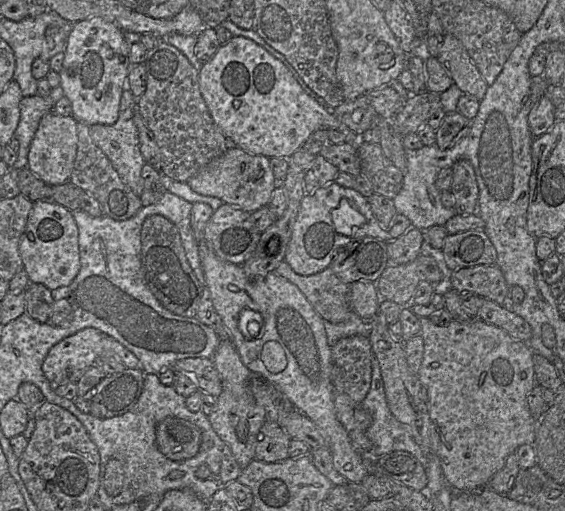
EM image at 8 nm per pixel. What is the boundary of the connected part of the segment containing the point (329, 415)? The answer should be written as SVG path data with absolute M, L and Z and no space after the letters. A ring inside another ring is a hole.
M193 203L190 224L198 246L205 285L210 291L218 321L226 331L226 337L233 343L241 361L253 376L275 385L316 425L331 452L334 468L349 482L360 483L369 472L364 465L363 454L353 447L346 430L335 414L334 385L331 381L331 346L327 341L324 319L296 285L274 271L257 279L250 279L242 265L220 259L205 237L205 229L213 212L214 210L206 203ZM244 308L259 312L263 318L263 327L258 338L252 340L245 338L238 327L239 312ZM268 341L278 342L285 351L287 366L279 373L270 372L261 359L262 348ZM251 350L257 352L256 359L249 357Z

